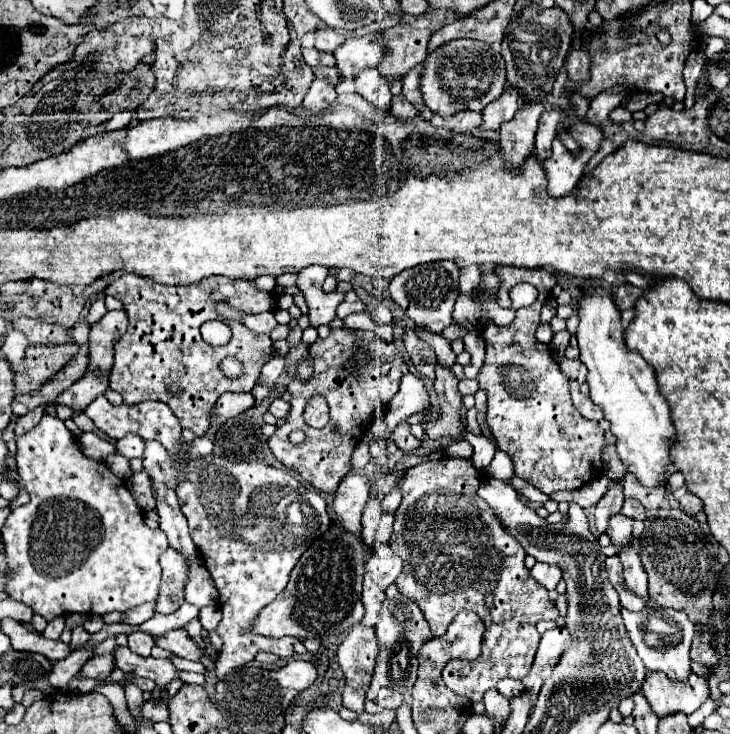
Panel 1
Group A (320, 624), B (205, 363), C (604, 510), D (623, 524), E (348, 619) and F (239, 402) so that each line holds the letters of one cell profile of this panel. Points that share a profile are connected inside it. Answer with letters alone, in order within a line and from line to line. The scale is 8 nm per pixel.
A E
B
C
D
F

